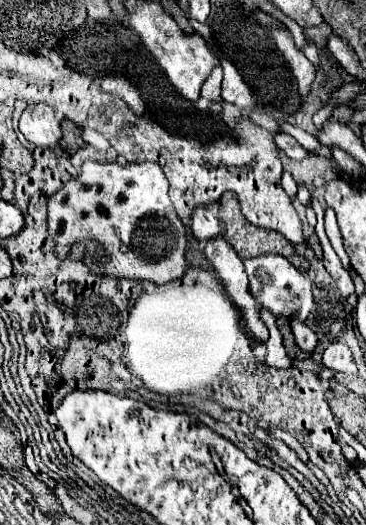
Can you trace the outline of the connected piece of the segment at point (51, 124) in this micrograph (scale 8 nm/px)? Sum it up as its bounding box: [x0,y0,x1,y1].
[18,103,62,147]

